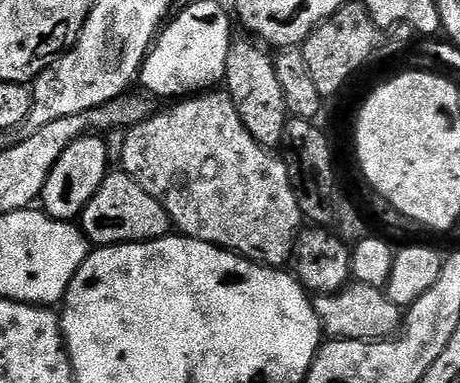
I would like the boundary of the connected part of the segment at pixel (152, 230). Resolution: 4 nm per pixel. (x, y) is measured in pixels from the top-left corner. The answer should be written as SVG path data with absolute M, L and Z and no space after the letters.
M122 170L108 171L105 182L101 182L101 190L89 198L89 206L85 206L81 217L81 227L88 240L95 246L106 246L109 244L144 244L146 240L160 240L162 236L172 231L173 225L165 206L153 198L153 194L141 190L137 182L131 180L131 175Z

